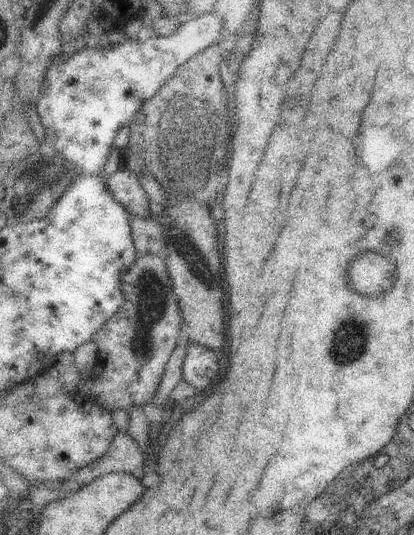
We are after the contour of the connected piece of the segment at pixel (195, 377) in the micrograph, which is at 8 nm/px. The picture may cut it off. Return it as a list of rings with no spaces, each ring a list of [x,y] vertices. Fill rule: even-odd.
[[[192,343],[183,375],[186,381],[196,385],[198,391],[206,391],[218,383],[220,371],[222,369],[220,369],[218,355],[208,347]]]

